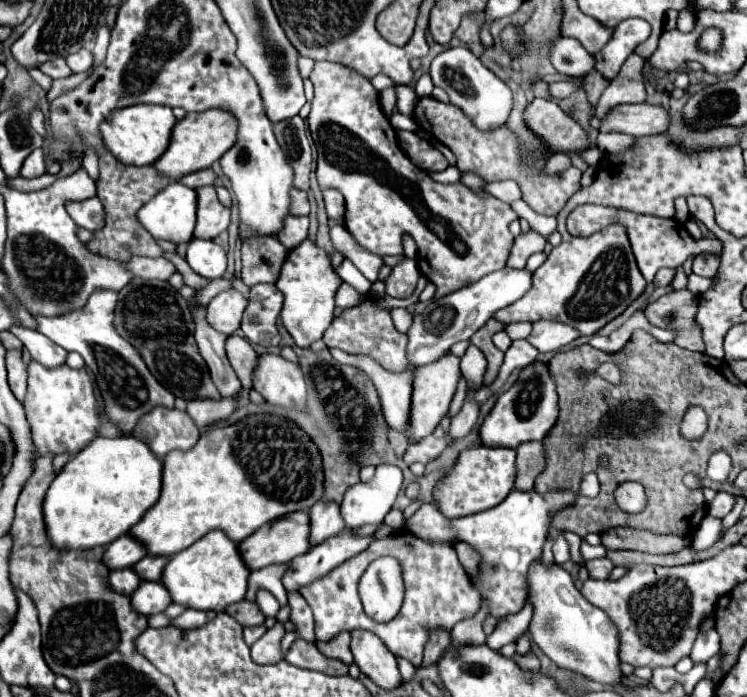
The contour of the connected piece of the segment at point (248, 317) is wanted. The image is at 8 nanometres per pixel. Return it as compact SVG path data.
M257 284L251 288L249 306L245 308L241 330L249 340L257 340L261 348L275 348L281 340L277 332L277 316L283 306L283 294L275 284Z

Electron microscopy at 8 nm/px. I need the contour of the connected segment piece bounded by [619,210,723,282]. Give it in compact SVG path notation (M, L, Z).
M619 210L619 222L627 228L627 234L629 234L629 240L631 240L639 270L645 276L647 282L653 282L653 278L655 278L659 268L677 268L691 256L695 258L699 254L715 254L715 256L723 254L723 244L717 238L695 240L695 238L689 236L685 226L679 220L675 220L675 218L639 216L635 212Z

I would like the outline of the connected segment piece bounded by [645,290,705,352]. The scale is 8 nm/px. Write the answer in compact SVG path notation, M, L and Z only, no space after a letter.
M689 290L665 294L645 308L645 316L653 326L673 330L677 334L673 344L685 350L703 352L705 344L701 340L701 328L697 328L695 314L697 314L697 296Z

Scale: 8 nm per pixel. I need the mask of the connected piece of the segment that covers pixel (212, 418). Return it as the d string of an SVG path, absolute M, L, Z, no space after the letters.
M239 394L231 398L219 398L219 400L189 400L187 414L195 420L199 428L207 428L217 420L231 416L237 408L237 400L239 400Z

